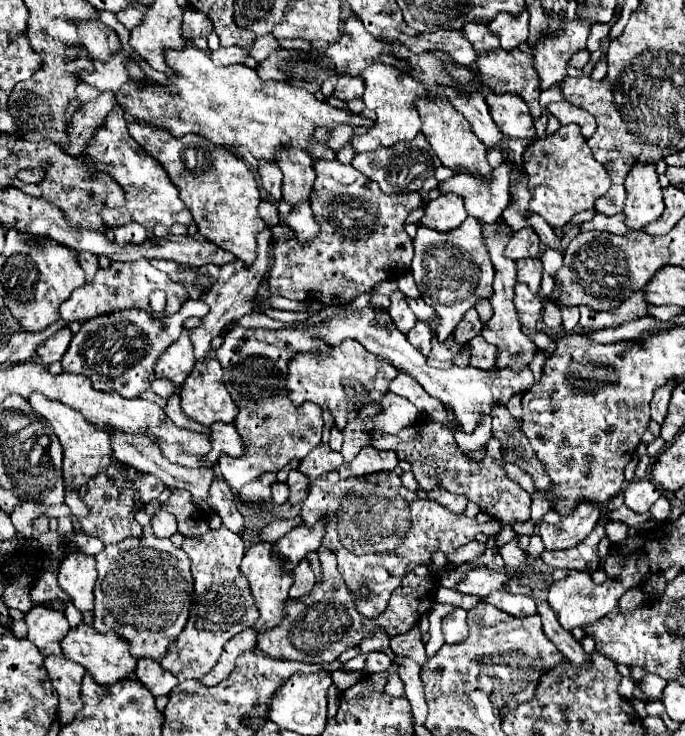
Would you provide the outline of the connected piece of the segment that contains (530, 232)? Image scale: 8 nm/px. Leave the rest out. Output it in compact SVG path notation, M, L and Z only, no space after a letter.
M524 227L520 231L516 231L506 249L504 249L504 255L508 259L524 259L524 257L538 257L540 255L540 239L536 235L536 231L532 227Z

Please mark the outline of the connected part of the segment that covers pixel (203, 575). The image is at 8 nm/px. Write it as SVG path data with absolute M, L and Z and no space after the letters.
M220 527L218 531L208 531L206 535L186 537L182 549L192 559L190 571L194 579L194 601L182 635L170 643L168 655L160 659L160 665L178 681L202 679L220 659L224 643L240 631L254 627L258 621L258 607L250 595L250 585L240 573L240 561L246 549L246 543L240 535Z

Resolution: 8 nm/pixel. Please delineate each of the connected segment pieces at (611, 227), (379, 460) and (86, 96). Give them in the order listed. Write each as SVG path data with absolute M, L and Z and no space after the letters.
M598 213L592 221L586 221L580 227L582 227L582 231L608 231L614 235L626 235L628 233L628 227L624 225L622 213L616 213L616 215Z
M364 447L354 461L342 463L338 467L338 474L341 480L348 477L362 477L370 473L380 473L380 471L394 471L398 465L398 457L392 451L378 451L374 447Z
M80 83L76 88L76 95L72 100L71 104L68 107L66 116L68 120L71 119L72 114L77 108L84 102L91 101L92 99L96 99L98 95L100 95L100 91L90 87L90 85L86 85L85 83Z

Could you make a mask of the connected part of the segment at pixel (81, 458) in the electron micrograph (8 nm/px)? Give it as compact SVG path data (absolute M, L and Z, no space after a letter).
M30 395L28 403L32 405L34 411L38 411L42 417L48 419L54 435L62 443L62 449L64 449L62 477L64 477L64 489L66 489L66 503L72 505L72 497L76 497L80 487L86 485L88 479L102 467L106 467L110 471L110 475L114 475L118 487L124 487L122 469L110 461L112 449L110 449L108 435L102 435L102 431L94 431L94 427L90 427L90 423L86 423L86 419L82 419L82 415L78 415L78 411L72 411L72 407L66 407L64 403L54 403L54 399L46 399L46 395Z

